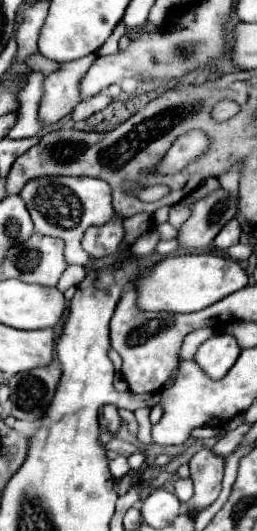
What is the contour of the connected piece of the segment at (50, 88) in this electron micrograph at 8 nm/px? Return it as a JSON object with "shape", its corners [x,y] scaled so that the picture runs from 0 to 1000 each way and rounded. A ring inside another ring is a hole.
{"shape":[[[335,104],[319,111],[241,119],[218,137],[195,137],[171,149],[171,175],[148,202],[148,228],[171,239],[280,213],[280,205],[319,190],[304,171],[304,153],[366,111],[374,104]]]}

